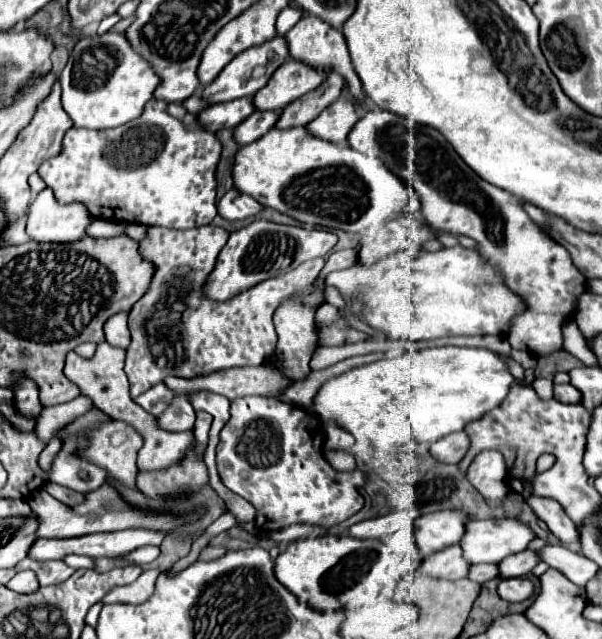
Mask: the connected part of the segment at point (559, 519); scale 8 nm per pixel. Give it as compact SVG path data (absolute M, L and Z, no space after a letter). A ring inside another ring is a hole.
M529 496L527 504L537 514L537 518L541 518L547 524L549 532L555 534L561 542L577 542L579 540L577 526L573 524L573 520L569 520L569 516L565 516L565 510L561 508L561 504L557 504L557 500Z

